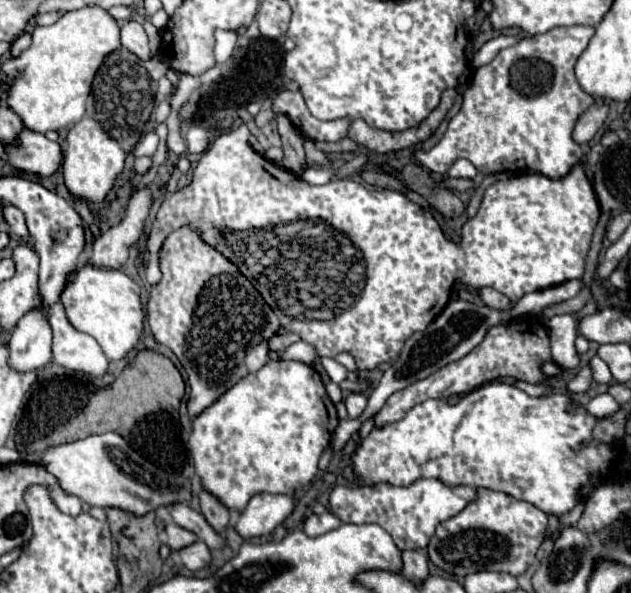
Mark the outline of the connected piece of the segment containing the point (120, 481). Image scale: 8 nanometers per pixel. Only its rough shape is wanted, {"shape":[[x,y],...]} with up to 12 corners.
{"shape":[[118,432],[46,448],[66,494],[134,514],[190,500]]}

